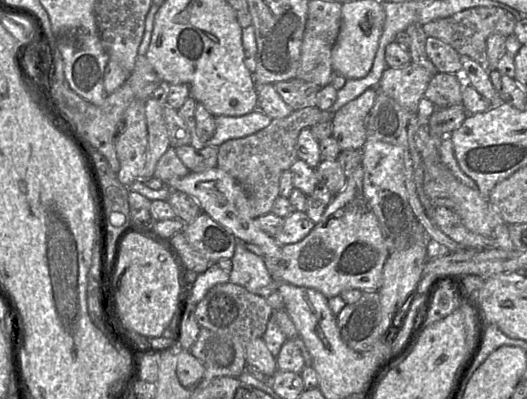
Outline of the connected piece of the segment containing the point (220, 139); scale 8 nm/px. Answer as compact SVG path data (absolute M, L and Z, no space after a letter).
M257 108L242 116L217 116L215 134L205 146L219 147L228 140L247 137L267 127L272 120Z

